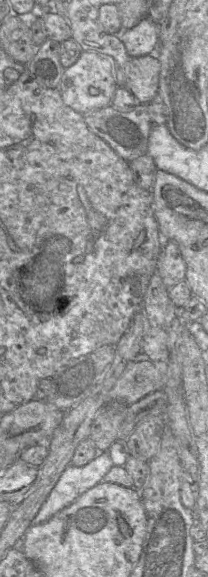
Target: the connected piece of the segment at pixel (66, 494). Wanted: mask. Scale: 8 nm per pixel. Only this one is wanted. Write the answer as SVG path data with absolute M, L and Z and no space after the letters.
M108 451L82 467L69 465L41 506L32 525L39 525L71 505L79 496L103 481L114 466Z

